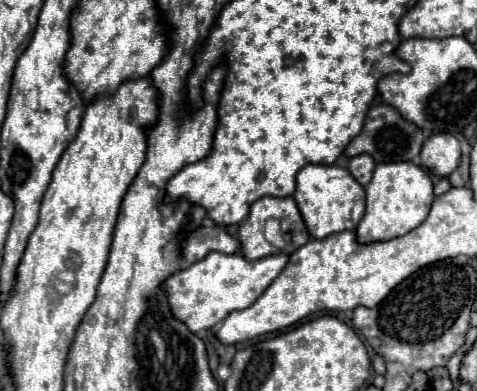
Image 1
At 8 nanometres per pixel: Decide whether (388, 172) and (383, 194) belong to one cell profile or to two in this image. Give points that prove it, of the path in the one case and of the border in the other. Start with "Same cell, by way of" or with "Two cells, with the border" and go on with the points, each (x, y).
Same cell, by way of (384, 181)

